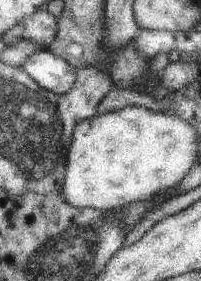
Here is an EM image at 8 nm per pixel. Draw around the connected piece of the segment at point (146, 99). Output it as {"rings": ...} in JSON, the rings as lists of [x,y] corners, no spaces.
{"rings":[[[114,87],[108,94],[100,107],[98,108],[98,115],[104,115],[108,112],[124,110],[130,106],[142,106],[150,108],[154,112],[160,112],[168,109],[168,100],[166,97],[162,99],[154,99],[149,94],[142,94],[132,89],[122,89]]]}

